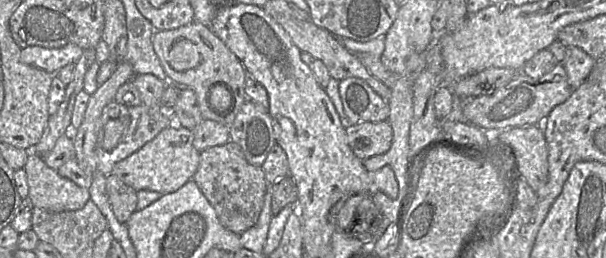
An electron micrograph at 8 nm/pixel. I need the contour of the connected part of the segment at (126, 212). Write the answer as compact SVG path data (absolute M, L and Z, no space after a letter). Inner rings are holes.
M114 174L105 177L105 190L113 214L118 222L125 224L136 211L137 192Z

